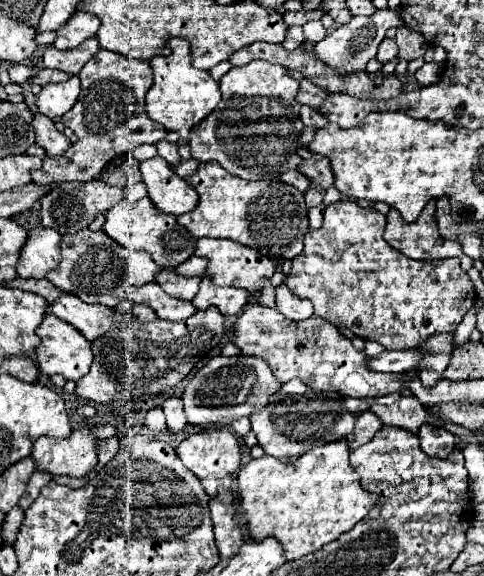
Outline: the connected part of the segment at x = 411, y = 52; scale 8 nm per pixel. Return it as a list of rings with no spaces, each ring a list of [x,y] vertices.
[[[400,26],[396,30],[396,44],[400,48],[400,58],[404,60],[414,60],[414,58],[422,58],[424,52],[428,50],[428,44],[424,40],[424,36],[416,30],[410,30],[406,26]]]

